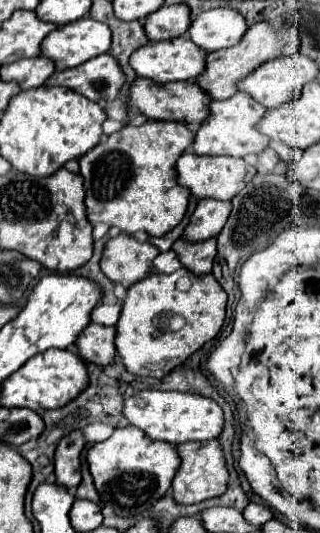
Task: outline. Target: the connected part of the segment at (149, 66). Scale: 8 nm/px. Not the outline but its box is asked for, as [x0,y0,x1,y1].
[130,36,206,84]

